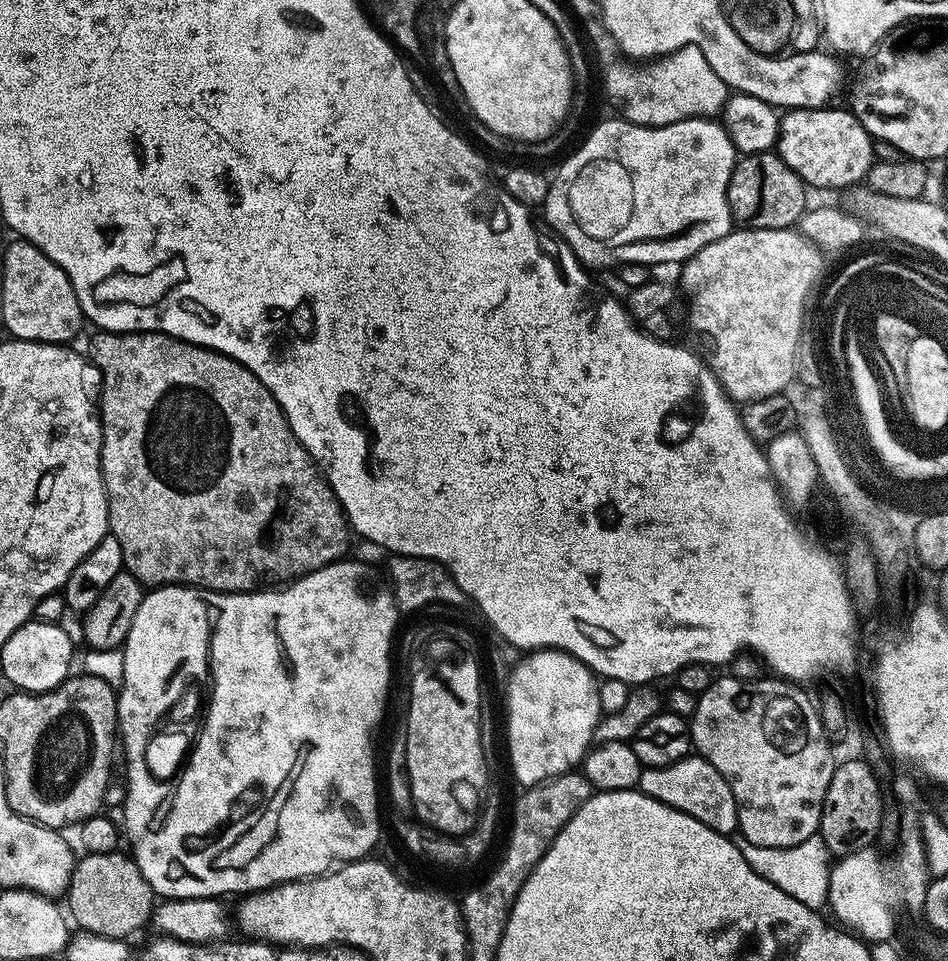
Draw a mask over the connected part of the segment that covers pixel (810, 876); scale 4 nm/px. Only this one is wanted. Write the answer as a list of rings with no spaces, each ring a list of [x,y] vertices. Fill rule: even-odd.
[[[739,830],[731,837],[746,862],[753,867],[755,873],[762,875],[762,878],[773,882],[807,908],[818,910],[827,903],[832,855],[818,834],[807,839],[806,842],[799,843],[798,846],[788,848],[755,846]]]

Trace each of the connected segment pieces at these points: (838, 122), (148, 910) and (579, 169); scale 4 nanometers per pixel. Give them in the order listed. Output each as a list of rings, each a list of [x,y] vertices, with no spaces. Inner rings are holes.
[[[837,106],[794,108],[780,116],[780,135],[775,151],[804,179],[809,189],[845,188],[856,186],[867,177],[874,163],[874,140],[851,111]]]
[[[123,851],[94,855],[77,861],[66,893],[69,915],[79,929],[96,936],[127,939],[128,935],[149,923],[156,905],[156,895],[131,855]]]
[[[686,119],[681,123],[662,125],[658,130],[653,130],[646,125],[627,122],[619,123],[598,125],[596,132],[590,133],[588,140],[581,142],[580,149],[573,156],[565,158],[564,165],[556,172],[556,180],[554,176],[554,179],[548,185],[548,199],[546,201],[548,224],[550,227],[556,228],[558,235],[564,236],[566,243],[572,244],[571,255],[579,260],[585,269],[593,270],[592,268],[612,267],[615,269],[617,266],[625,264],[656,266],[656,264],[666,263],[667,260],[683,262],[689,260],[693,252],[702,250],[702,246],[706,246],[710,242],[718,242],[718,238],[722,238],[728,232],[733,231],[734,221],[730,206],[726,202],[726,189],[732,173],[734,149],[731,138],[724,131],[723,123],[716,122],[716,124],[710,124],[714,122]]]

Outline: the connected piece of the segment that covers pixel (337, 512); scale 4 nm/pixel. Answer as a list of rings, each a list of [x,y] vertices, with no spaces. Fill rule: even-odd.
[[[103,330],[95,333],[92,345],[86,349],[92,365],[100,371],[100,425],[102,426],[102,446],[100,447],[100,469],[104,479],[104,489],[108,495],[108,531],[118,538],[118,546],[122,546],[122,558],[124,559],[123,571],[129,572],[142,586],[163,586],[166,584],[182,584],[193,588],[208,588],[211,592],[255,592],[265,586],[284,586],[293,580],[299,580],[302,576],[308,576],[327,564],[335,564],[337,560],[345,555],[348,548],[348,536],[350,537],[350,525],[344,514],[344,507],[340,499],[334,494],[334,490],[324,479],[323,471],[318,467],[311,454],[298,442],[294,430],[290,430],[288,419],[280,404],[270,394],[270,390],[259,380],[258,377],[242,362],[238,362],[232,356],[216,352],[212,348],[203,348],[197,344],[191,344],[185,340],[179,340],[168,336],[165,332],[106,332]]]

